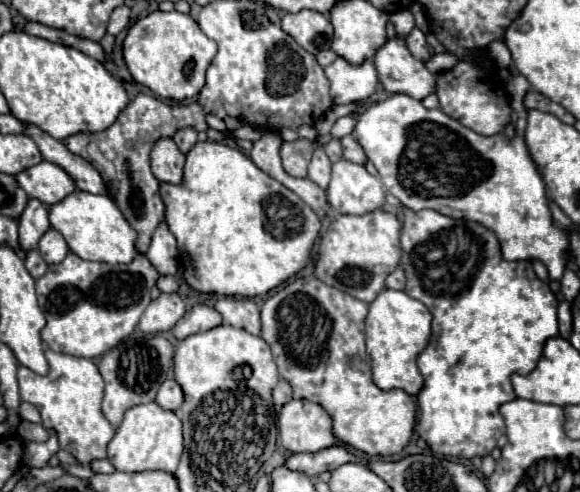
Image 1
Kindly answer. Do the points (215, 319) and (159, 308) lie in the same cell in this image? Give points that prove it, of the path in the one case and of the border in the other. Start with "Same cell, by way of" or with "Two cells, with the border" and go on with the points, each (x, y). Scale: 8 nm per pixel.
Two cells, with the border (171, 333), (171, 330), (176, 326), (176, 323), (178, 323), (178, 321), (185, 315), (187, 309)

